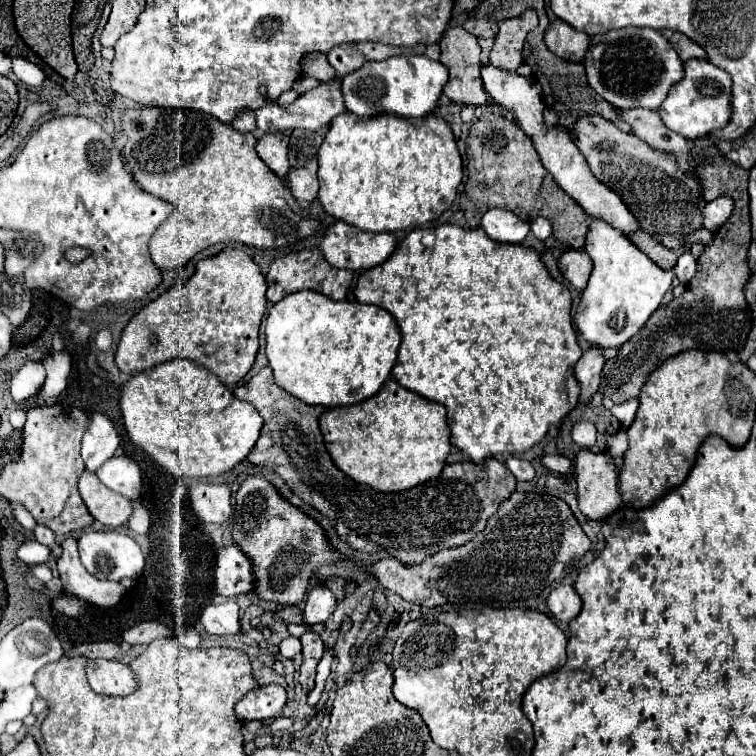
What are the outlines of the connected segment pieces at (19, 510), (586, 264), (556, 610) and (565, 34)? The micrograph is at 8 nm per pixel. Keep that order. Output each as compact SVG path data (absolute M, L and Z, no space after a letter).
M10 503L10 507L12 507L12 513L14 513L14 519L16 519L22 527L36 527L36 521L34 521L34 517L30 517L30 513L26 511L26 507L16 505L16 503Z
M568 249L560 259L558 259L558 267L562 271L562 275L578 289L584 291L590 273L592 273L592 261L584 251L576 251L576 249Z
M558 585L548 595L546 605L548 605L550 613L556 619L564 621L564 623L572 621L580 613L580 609L582 609L582 601L580 601L580 597L578 597L578 593L576 593L576 589L572 585Z
M556 19L554 23L550 23L546 31L546 45L558 57L580 63L590 47L590 37L582 31L572 29L564 21Z

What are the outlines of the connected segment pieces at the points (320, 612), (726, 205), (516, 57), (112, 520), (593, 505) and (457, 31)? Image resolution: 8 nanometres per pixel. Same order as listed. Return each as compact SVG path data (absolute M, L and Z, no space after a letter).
M316 585L314 591L308 593L306 597L306 607L304 607L304 625L312 627L314 623L326 621L332 611L334 611L336 599L334 593L326 585Z
M718 197L714 201L710 201L704 209L704 227L710 231L716 231L732 213L734 201L730 201L730 197Z
M528 9L526 15L518 19L502 19L500 31L494 39L494 47L490 53L490 63L504 71L514 71L522 63L522 47L530 29L538 25L538 17L534 9Z
M84 471L80 475L78 491L96 521L113 529L128 523L132 501L108 489L92 471Z
M582 449L576 455L576 483L578 505L586 517L600 521L622 507L616 463L608 453Z
M450 27L446 29L446 33L442 35L440 39L440 63L448 67L450 71L450 79L444 87L444 95L448 99L452 99L454 103L460 103L460 105L482 105L486 103L486 91L484 91L484 85L482 85L482 79L480 79L480 43L478 43L478 37L470 35L468 31L464 31L462 27Z

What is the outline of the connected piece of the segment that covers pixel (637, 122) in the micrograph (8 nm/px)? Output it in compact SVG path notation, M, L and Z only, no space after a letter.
M616 109L618 117L632 125L634 135L642 137L648 145L654 145L654 149L662 149L666 153L672 153L678 157L678 163L682 169L688 169L688 141L670 131L666 125L662 125L662 119L658 111L652 109Z

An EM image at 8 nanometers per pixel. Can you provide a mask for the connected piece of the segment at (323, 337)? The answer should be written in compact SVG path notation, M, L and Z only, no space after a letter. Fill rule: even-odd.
M296 291L296 293L290 293L286 299L274 303L268 311L268 319L266 319L264 329L266 329L266 355L268 355L268 361L270 361L270 367L274 371L274 379L278 381L278 385L282 389L288 389L288 393L298 397L300 401L306 401L310 405L324 405L324 407L348 407L348 405L362 403L362 401L370 399L372 395L376 395L382 389L384 381L392 373L392 367L394 367L396 357L398 357L398 347L402 341L400 327L386 309L380 309L376 305L362 305L358 301L334 301L318 291Z

